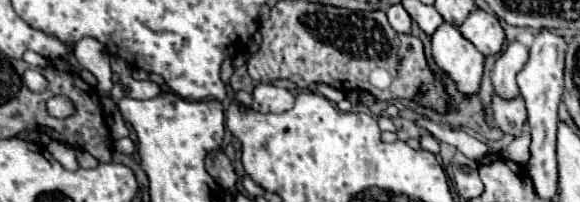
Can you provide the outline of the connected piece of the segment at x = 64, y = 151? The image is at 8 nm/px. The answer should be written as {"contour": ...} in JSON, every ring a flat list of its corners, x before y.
{"contour":[[51,141,51,143,47,145,47,149,49,149,49,153,51,153,65,169,75,171,75,169,79,167,79,165,77,165,77,159,75,159,75,153,73,153,73,149,71,149,69,145,59,143,59,141]]}

